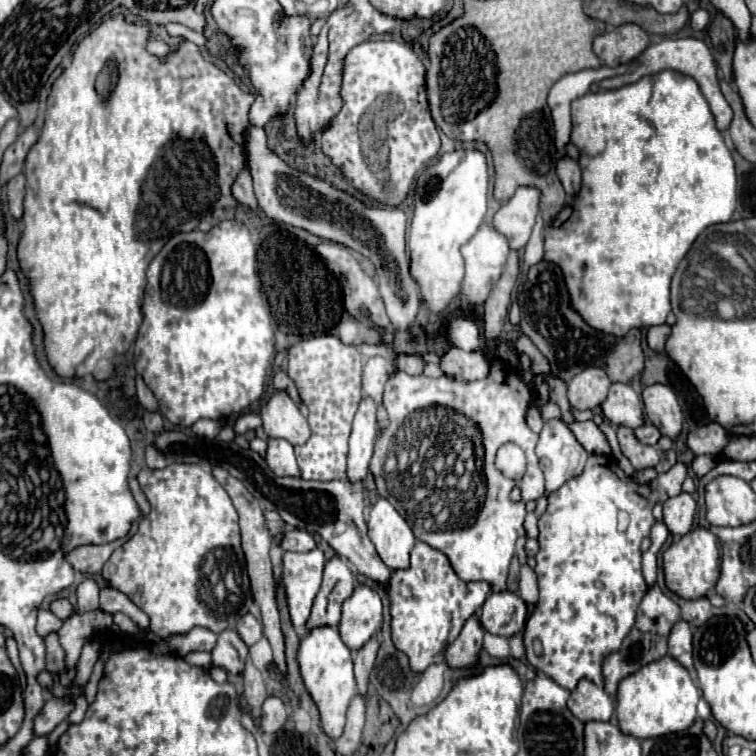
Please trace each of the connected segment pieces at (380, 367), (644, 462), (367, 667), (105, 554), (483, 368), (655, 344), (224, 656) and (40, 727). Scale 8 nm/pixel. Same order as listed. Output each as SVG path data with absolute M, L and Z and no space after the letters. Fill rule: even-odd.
M373 356L365 362L363 366L363 392L373 398L379 406L377 418L379 418L379 428L385 428L385 412L381 408L381 396L385 388L385 380L393 372L393 362L383 358L383 356Z
M619 426L617 428L617 438L619 438L619 446L621 452L629 458L629 462L633 464L635 470L643 470L643 468L653 468L659 462L659 450L647 444L641 444L637 440L637 436L633 434L631 428Z
M373 636L365 646L361 646L359 650L353 652L353 660L355 660L355 680L357 680L357 690L361 694L367 692L367 682L369 682L369 672L375 664L375 656L379 650L379 640L377 636Z
M115 540L113 544L83 544L71 550L65 558L75 570L81 570L85 574L97 574L119 544L123 544L123 540Z
M449 346L449 350L439 356L439 366L445 374L455 376L459 380L479 380L487 376L487 358L479 352L463 352L457 346Z
M667 324L649 328L649 330L647 330L647 344L649 344L653 350L661 352L663 346L665 346L665 340L667 340L667 336L669 336L669 332L671 332L671 328L669 328Z
M223 630L213 648L213 664L225 668L231 674L243 672L247 658L247 644L235 630Z
M51 698L45 702L43 710L33 720L33 732L35 736L47 736L53 732L53 728L67 718L67 714L73 710L73 702L65 698Z

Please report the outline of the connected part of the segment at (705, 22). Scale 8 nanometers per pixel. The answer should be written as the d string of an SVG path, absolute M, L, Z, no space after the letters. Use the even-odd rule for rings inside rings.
M699 8L691 14L691 28L697 32L697 30L705 30L709 26L709 12Z

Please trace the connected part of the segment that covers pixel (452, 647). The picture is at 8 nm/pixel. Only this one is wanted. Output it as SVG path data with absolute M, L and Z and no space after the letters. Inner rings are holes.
M473 614L461 628L459 636L447 646L445 660L453 668L473 666L477 662L477 654L483 644L483 626L477 614Z

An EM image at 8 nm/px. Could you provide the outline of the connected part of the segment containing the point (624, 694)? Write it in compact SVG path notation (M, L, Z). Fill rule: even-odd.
M663 656L653 664L647 664L637 672L637 676L629 676L625 684L617 690L617 716L619 728L625 734L635 738L657 738L671 732L681 732L693 724L697 718L697 702L699 688L693 684L685 666L681 666L673 656Z

